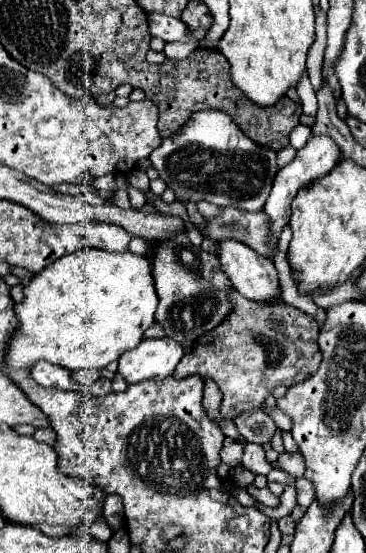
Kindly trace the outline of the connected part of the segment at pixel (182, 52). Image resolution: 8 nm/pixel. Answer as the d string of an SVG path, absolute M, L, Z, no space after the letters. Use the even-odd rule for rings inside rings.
M175 41L175 43L165 43L163 53L165 53L167 59L185 59L185 57L189 57L195 49L197 49L197 45L187 45L187 43Z

